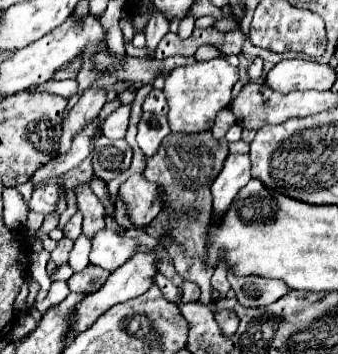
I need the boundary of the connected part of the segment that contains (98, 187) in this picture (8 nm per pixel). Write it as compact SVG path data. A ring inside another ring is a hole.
M93 177L93 181L91 181L91 189L93 189L93 193L105 203L105 207L107 207L107 213L109 215L113 215L113 209L111 209L111 203L109 203L109 199L105 197L107 193L105 193L105 183L103 181L99 181L99 177Z

